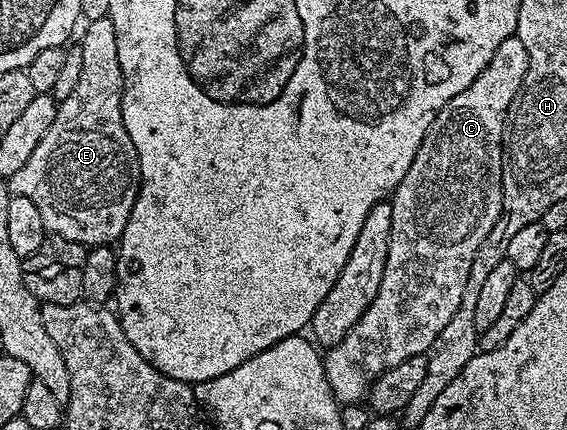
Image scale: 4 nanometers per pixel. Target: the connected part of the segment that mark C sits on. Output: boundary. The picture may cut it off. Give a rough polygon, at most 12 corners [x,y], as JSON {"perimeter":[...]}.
{"perimeter":[[516,36],[391,195],[379,292],[323,354],[338,403],[428,354],[501,215]]}

